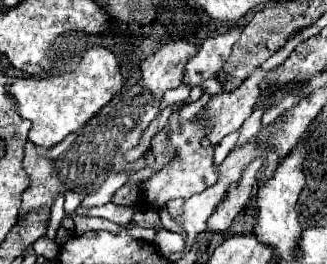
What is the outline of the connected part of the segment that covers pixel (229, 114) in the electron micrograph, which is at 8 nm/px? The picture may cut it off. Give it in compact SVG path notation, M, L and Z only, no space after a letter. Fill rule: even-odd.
M257 69L249 79L245 79L245 83L241 83L241 87L213 95L207 105L207 117L213 121L213 131L205 137L205 145L217 145L225 135L243 125L243 121L253 113L261 91L261 79L265 79L267 73L269 71Z

